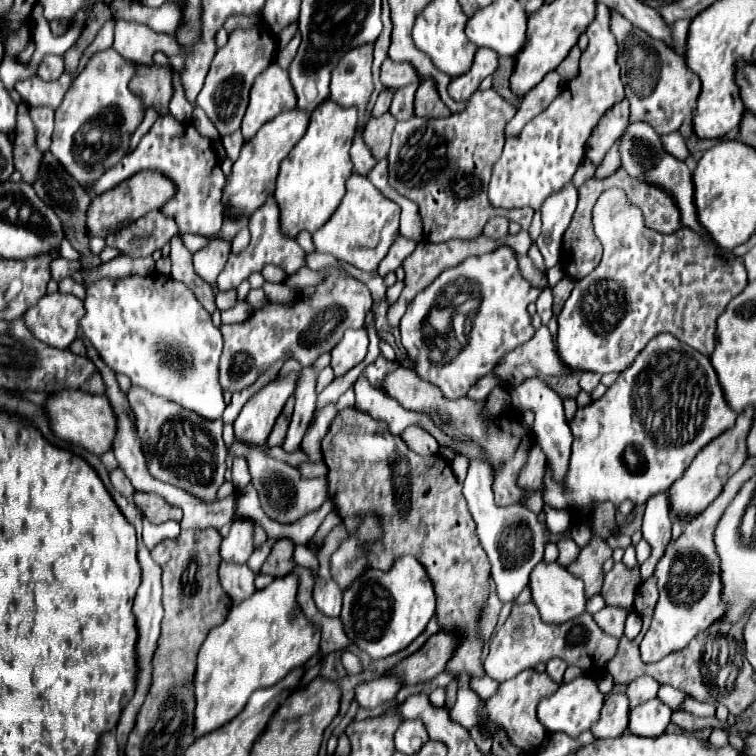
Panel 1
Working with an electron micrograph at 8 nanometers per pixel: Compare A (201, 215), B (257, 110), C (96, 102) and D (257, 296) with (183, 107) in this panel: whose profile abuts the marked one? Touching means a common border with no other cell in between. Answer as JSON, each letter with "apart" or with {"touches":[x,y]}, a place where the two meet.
{"A":{"touches":[179,120]},"B":"apart","C":"apart","D":"apart"}

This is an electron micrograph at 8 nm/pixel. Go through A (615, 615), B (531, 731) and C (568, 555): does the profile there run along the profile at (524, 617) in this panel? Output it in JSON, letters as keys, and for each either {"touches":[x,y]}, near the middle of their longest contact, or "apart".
{"A":{"touches":[602,629]},"B":{"touches":[517,674]},"C":"apart"}

